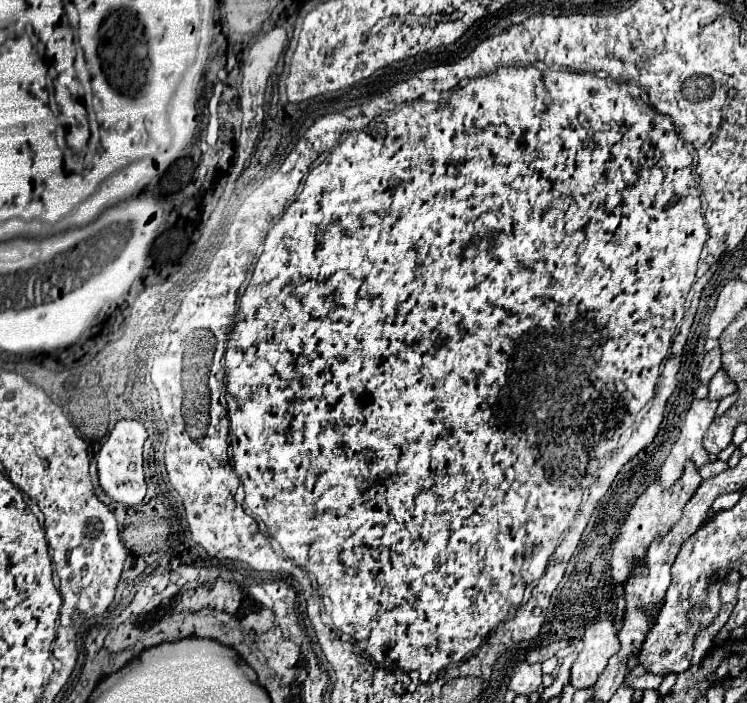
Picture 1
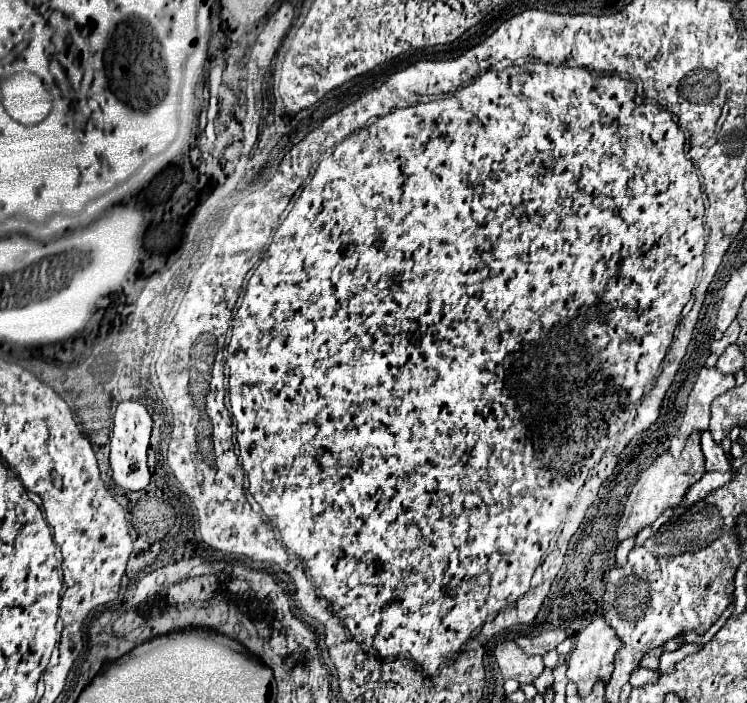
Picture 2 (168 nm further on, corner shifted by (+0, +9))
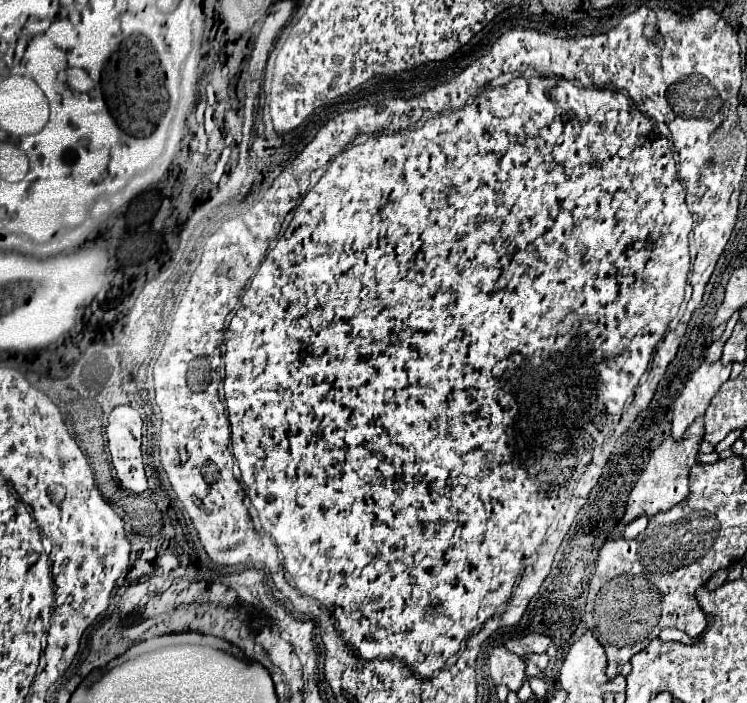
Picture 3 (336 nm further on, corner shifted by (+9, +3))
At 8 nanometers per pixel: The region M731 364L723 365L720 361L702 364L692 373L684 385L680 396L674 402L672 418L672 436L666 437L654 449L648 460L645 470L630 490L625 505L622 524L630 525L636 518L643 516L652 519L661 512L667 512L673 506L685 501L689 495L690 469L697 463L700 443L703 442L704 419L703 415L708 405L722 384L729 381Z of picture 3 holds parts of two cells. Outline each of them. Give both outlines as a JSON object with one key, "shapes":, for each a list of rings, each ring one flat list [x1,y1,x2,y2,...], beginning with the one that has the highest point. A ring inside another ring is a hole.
{"shapes":[[[703,361,692,373,673,405,671,434,674,440,680,441,688,426,696,418,703,417,722,384,729,381,730,372,731,364,723,365,720,361,710,364]],[[696,418,691,426,685,430,680,441,674,437,666,437,661,444,654,449,648,460,645,470,630,490,625,505,622,524,630,525,636,518,643,516,652,519,661,512,667,512,673,506,685,501,689,495,690,469,697,463,700,443,703,442,704,419]]]}

